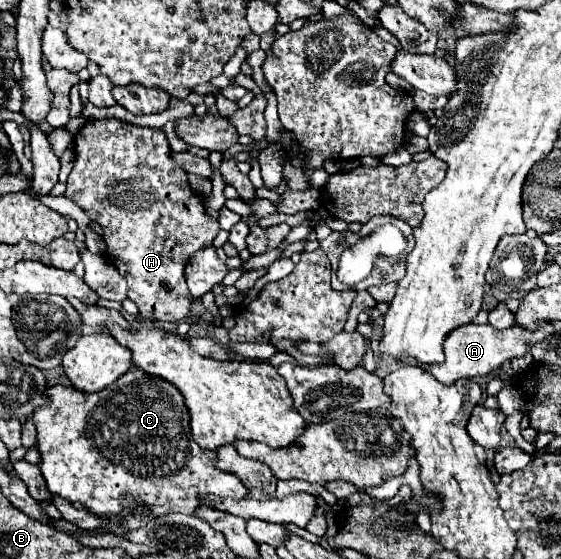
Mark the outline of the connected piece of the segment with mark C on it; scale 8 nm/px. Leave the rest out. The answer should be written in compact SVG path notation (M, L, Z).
M132 367L114 381L114 385L108 385L98 393L54 385L46 389L46 395L50 397L50 405L36 409L32 421L38 429L38 449L42 455L40 469L52 495L60 495L70 503L82 503L98 517L118 519L118 523L130 531L140 529L150 519L176 511L196 515L194 511L202 505L202 493L240 499L248 495L248 489L238 475L216 467L218 455L214 451L202 451L198 447L192 437L190 411L182 393L162 377L152 377Z

